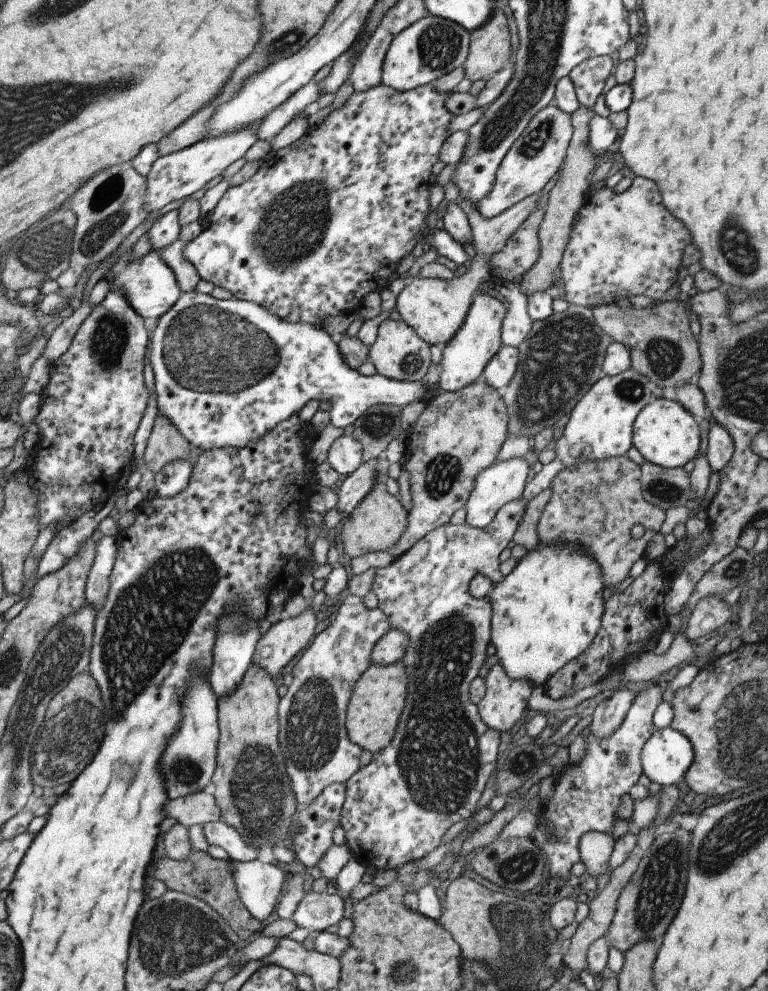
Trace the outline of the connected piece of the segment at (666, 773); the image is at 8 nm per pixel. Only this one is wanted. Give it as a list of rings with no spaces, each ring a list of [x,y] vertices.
[[[671,727],[657,728],[653,730],[651,736],[645,741],[640,750],[640,763],[642,773],[651,783],[657,783],[659,786],[669,786],[677,783],[679,778],[684,778],[687,769],[693,760],[692,744],[679,731]]]

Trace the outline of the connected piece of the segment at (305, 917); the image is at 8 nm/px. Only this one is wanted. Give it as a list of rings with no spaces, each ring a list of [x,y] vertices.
[[[337,893],[305,894],[293,911],[290,920],[308,932],[321,932],[343,918],[345,895]]]

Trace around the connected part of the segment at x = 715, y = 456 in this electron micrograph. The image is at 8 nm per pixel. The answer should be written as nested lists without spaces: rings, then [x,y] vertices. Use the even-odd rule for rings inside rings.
[[[708,423],[705,459],[711,471],[719,472],[730,460],[733,451],[734,443],[728,431],[717,423]]]

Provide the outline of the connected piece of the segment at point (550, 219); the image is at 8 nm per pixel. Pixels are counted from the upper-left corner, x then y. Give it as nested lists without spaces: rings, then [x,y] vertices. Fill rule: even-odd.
[[[578,106],[570,114],[572,135],[565,151],[559,178],[557,178],[554,186],[548,192],[546,205],[543,206],[544,215],[537,231],[538,257],[533,266],[517,282],[519,290],[526,298],[534,292],[547,290],[553,284],[558,274],[558,264],[566,247],[577,209],[583,204],[583,200],[587,196],[588,180],[593,172],[591,170],[592,159],[593,155],[595,155],[595,152],[589,148],[587,141],[587,125],[591,115],[595,115],[592,109],[584,109],[581,106]],[[585,144],[589,151],[585,149]]]

